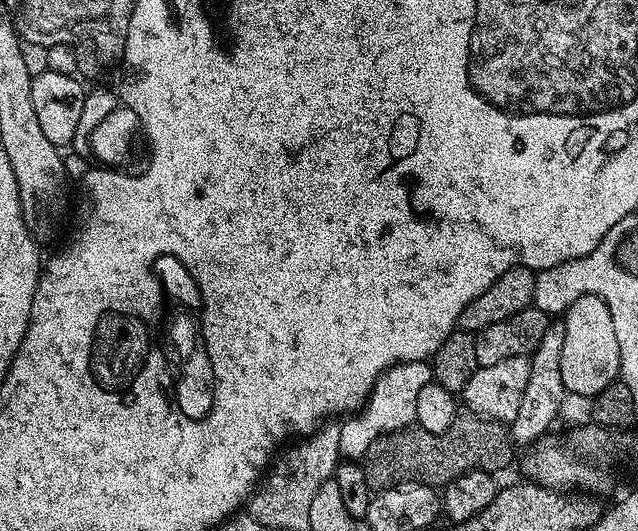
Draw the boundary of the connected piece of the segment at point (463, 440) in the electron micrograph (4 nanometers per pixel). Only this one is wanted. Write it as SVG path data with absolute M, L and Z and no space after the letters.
M463 412L455 417L444 434L434 434L418 424L406 426L403 430L390 430L369 444L361 461L372 491L404 486L406 482L420 482L426 486L442 488L467 470L496 472L505 469L515 454L514 449L516 447L511 440L511 431L504 423Z

